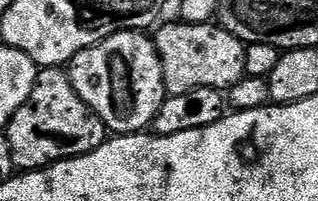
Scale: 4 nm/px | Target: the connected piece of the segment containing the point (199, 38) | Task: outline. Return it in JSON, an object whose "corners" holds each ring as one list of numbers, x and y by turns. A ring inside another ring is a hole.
{"corners":[[179,19,173,21,173,25,161,24,154,33,156,50,162,59,164,87,169,94,186,95,186,91,198,87,227,91,246,76,246,46,230,31,218,23,191,25]]}

